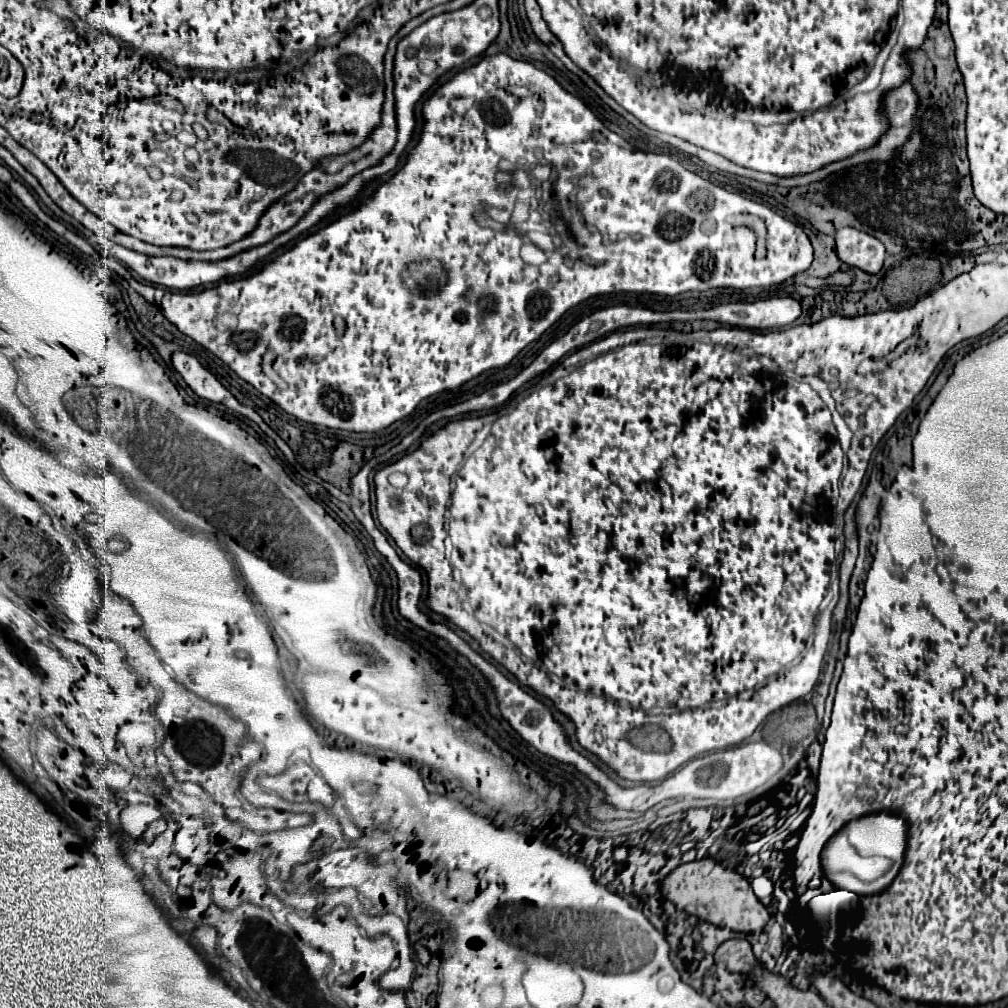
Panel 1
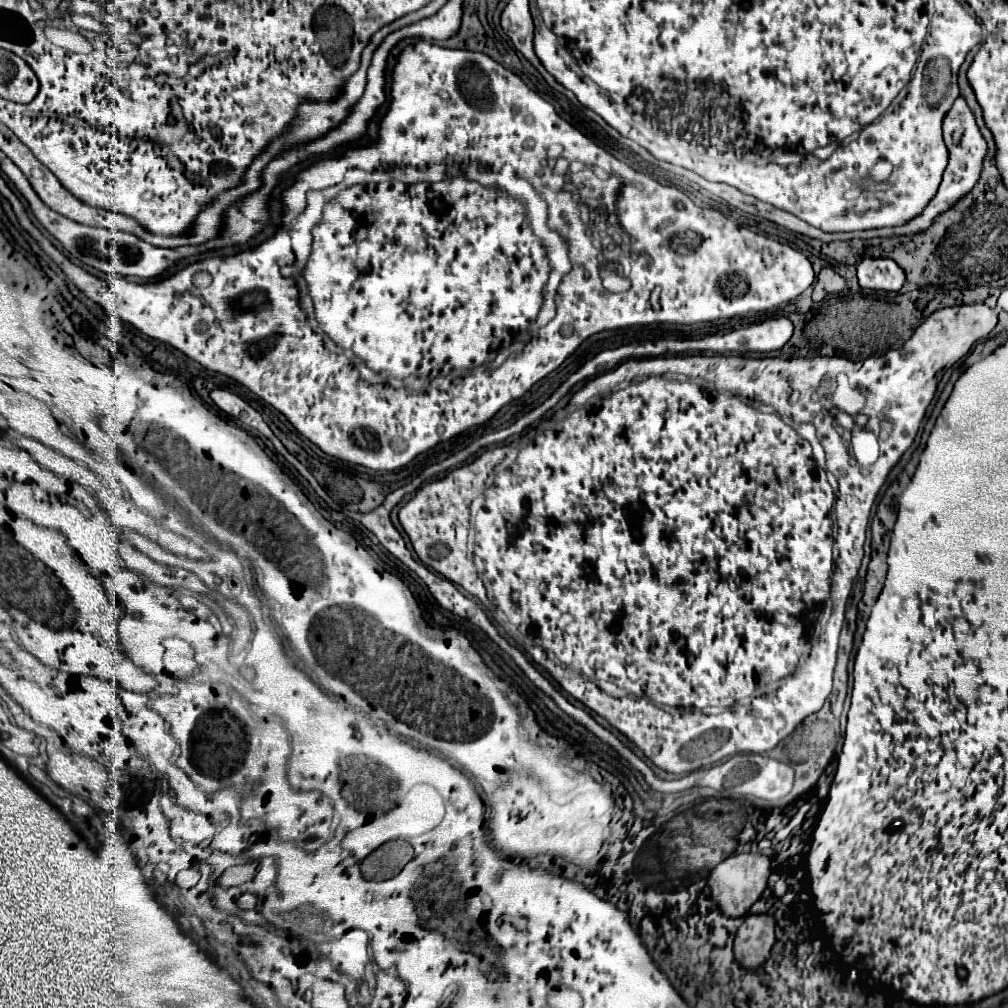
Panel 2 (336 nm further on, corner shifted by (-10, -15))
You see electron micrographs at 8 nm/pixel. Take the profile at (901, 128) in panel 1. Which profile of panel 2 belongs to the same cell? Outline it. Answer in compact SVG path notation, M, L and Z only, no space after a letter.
M957 97L953 107L947 111L945 119L943 119L943 139L945 139L945 145L949 149L949 165L943 173L943 181L939 185L939 191L935 195L935 199L931 199L931 203L927 203L927 207L923 209L921 215L917 215L915 219L911 219L909 223L905 225L899 225L899 227L885 227L885 229L871 229L871 231L859 231L855 237L859 239L869 239L869 237L891 237L891 235L907 235L907 233L919 233L919 231L925 231L931 221L947 211L949 207L953 207L967 191L973 189L975 181L979 179L979 171L981 171L981 161L983 161L983 155L987 151L987 143L985 139L981 137L977 125L975 125L975 117L971 113L971 109L967 107L965 99L963 97Z

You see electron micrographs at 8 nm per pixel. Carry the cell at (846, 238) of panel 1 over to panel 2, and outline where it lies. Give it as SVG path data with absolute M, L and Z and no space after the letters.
M865 257L857 265L857 279L863 289L899 291L905 283L905 273L895 265L893 259L871 259Z

